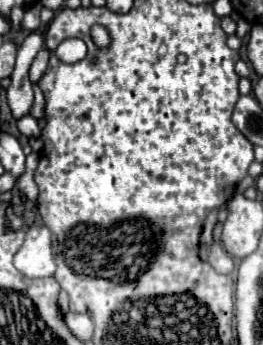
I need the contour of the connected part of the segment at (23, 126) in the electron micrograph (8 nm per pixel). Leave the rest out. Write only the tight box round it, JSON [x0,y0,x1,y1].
[18,115,40,137]

